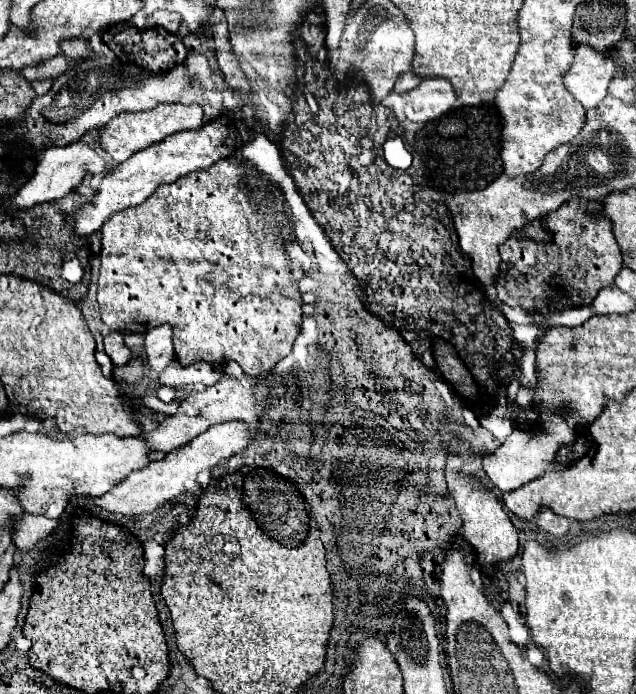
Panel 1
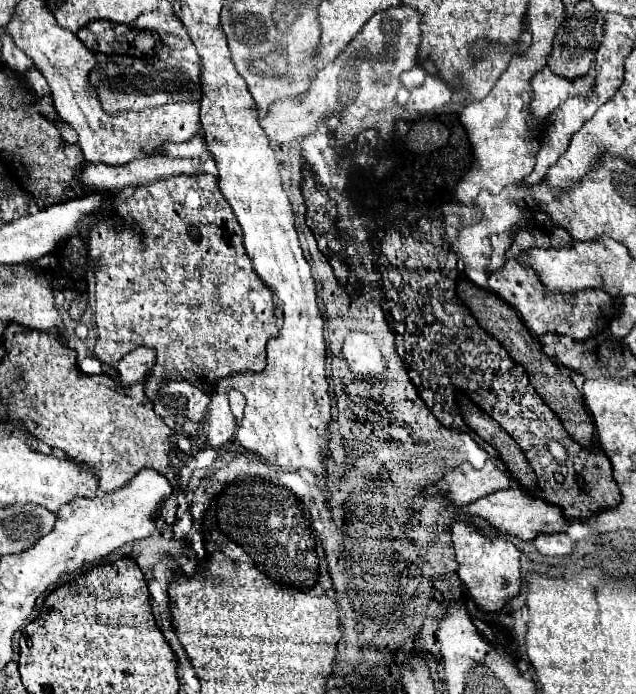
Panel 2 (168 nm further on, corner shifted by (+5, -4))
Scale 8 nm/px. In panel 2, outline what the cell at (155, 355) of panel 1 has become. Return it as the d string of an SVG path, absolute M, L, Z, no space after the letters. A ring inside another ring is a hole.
M137 348L133 352L129 352L127 356L123 356L117 364L117 372L121 376L121 384L123 386L131 386L139 380L143 380L143 376L153 368L155 364L155 352L153 348Z

